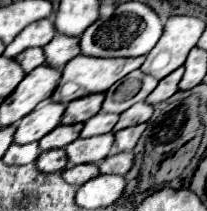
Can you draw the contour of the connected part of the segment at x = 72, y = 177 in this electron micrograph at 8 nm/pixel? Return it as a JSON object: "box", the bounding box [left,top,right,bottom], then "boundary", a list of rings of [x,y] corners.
{"box":[62,164,98,186],"boundary":[[[80,164],[80,166],[68,166],[62,176],[68,184],[72,186],[82,186],[84,182],[88,182],[90,178],[98,176],[98,164]]]}

